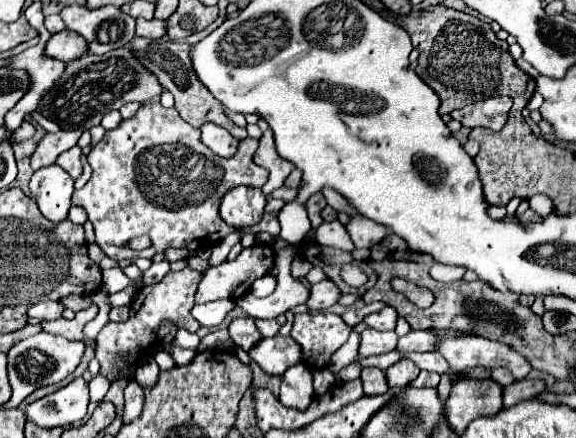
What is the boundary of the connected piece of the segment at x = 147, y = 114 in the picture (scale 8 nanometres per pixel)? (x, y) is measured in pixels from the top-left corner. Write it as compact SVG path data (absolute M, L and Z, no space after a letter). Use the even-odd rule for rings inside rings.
M161 103L141 105L137 115L121 121L113 131L105 131L103 139L87 155L93 169L85 187L73 193L73 205L89 213L95 227L95 243L115 261L131 257L151 259L155 251L169 247L201 251L213 247L233 231L219 217L219 203L227 191L239 185L263 187L267 183L267 169L253 163L257 139L243 139L235 157L223 159L207 149L199 139L199 129ZM137 235L149 235L153 247L145 251L123 249L123 243Z

